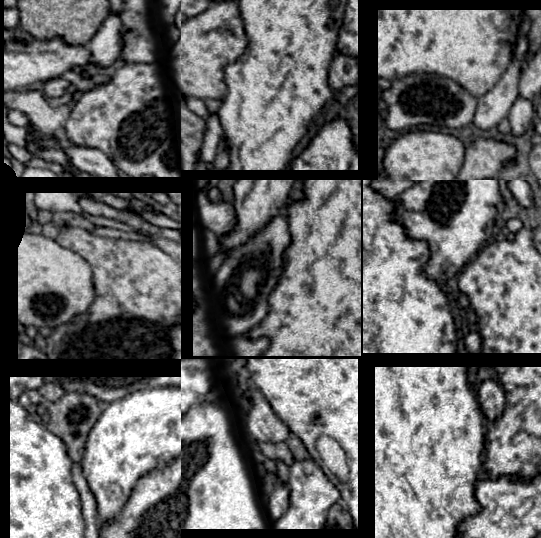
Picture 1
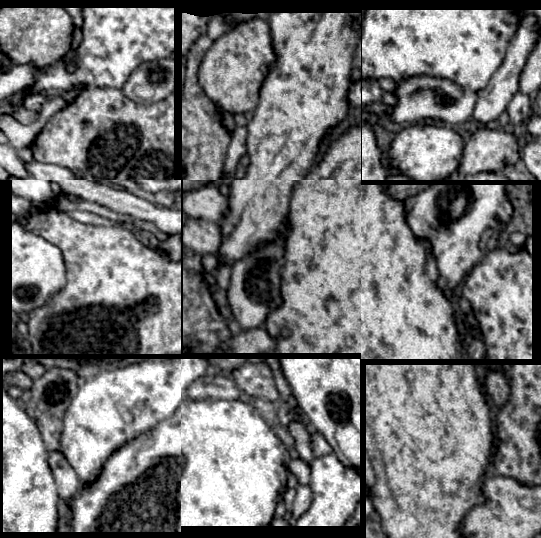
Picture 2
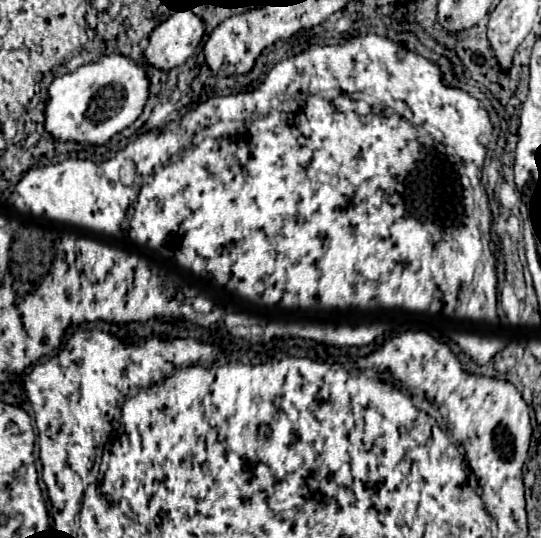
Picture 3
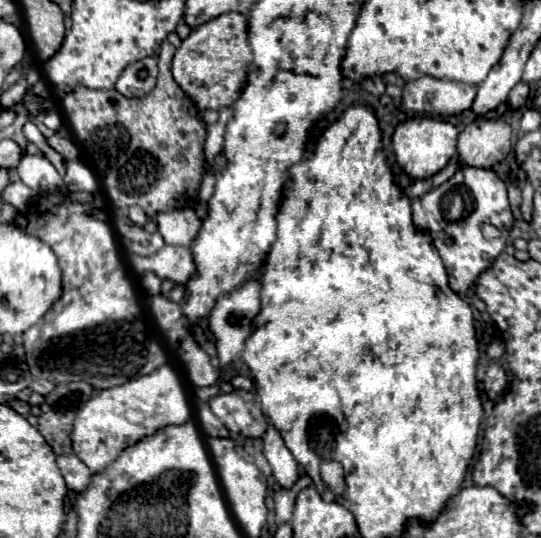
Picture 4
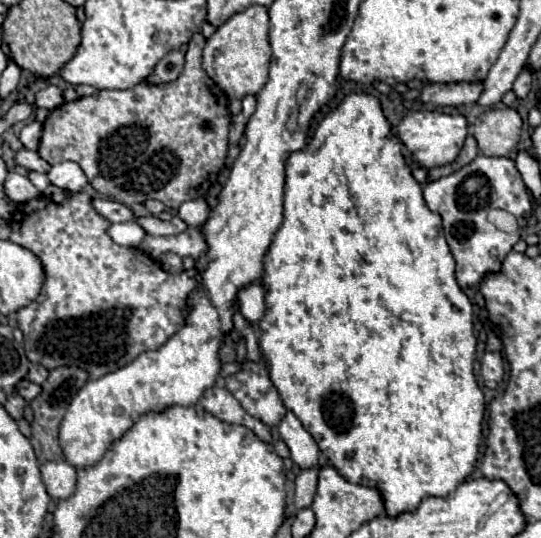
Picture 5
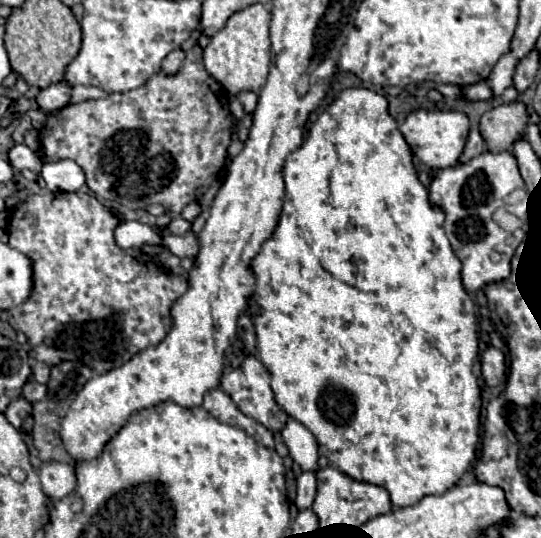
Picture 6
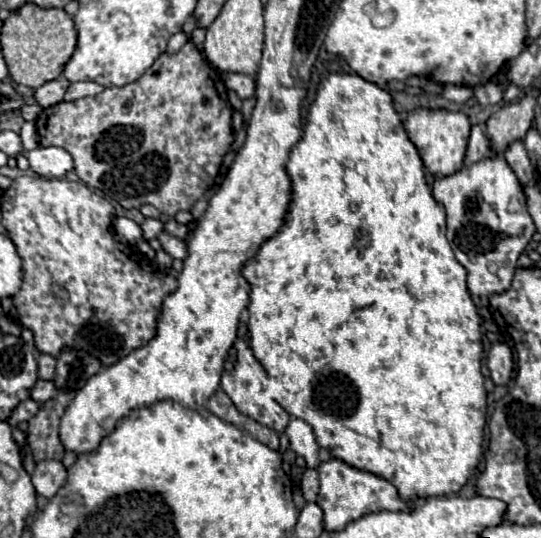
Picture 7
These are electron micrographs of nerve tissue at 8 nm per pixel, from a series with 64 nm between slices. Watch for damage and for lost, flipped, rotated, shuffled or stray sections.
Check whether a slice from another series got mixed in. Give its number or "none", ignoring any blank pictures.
3

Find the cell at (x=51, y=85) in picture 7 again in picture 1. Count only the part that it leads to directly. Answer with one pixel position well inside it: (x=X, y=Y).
(x=56, y=88)

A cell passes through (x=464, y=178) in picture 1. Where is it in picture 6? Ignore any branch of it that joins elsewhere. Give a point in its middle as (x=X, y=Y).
(x=501, y=126)

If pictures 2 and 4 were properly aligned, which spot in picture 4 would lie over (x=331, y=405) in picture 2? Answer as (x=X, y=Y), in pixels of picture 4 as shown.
(x=315, y=436)

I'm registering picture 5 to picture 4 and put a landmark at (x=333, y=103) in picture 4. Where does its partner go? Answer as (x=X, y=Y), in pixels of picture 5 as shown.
(x=335, y=100)

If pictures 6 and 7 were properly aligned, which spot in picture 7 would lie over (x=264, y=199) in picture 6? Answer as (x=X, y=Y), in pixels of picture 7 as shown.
(x=271, y=201)

